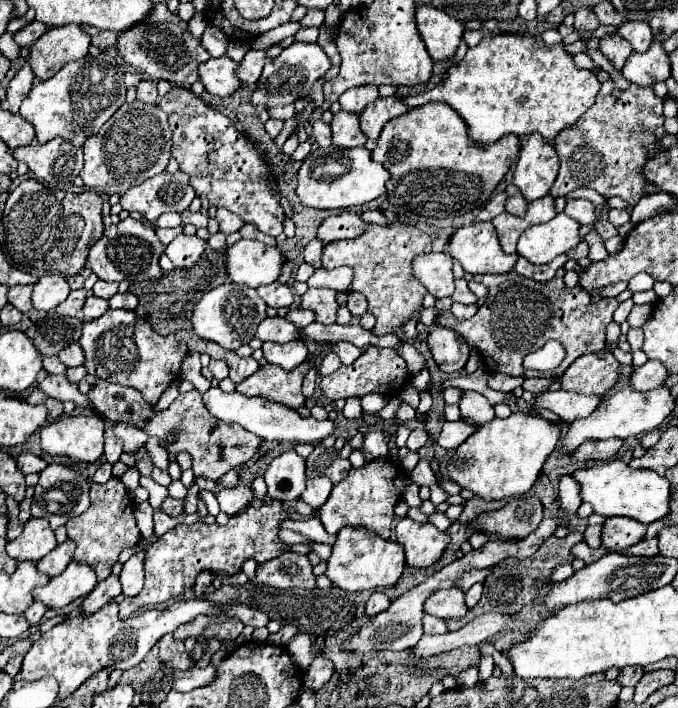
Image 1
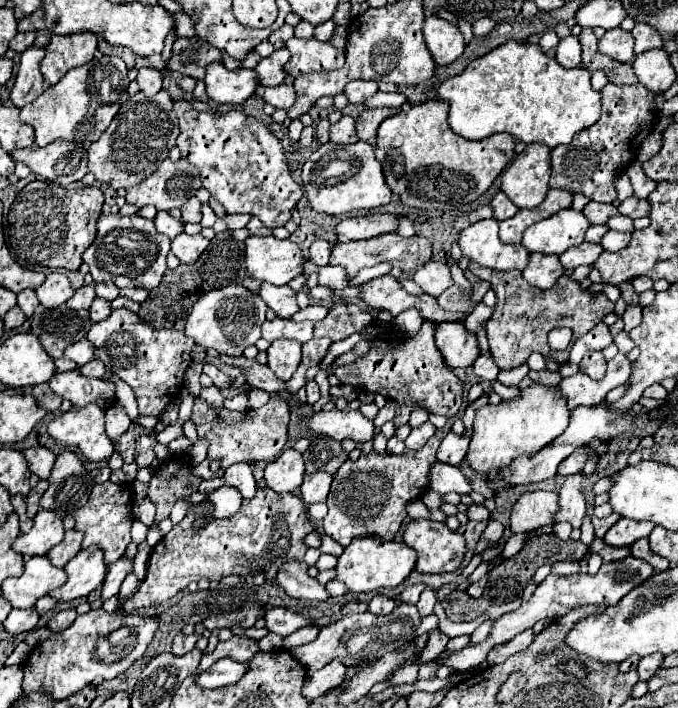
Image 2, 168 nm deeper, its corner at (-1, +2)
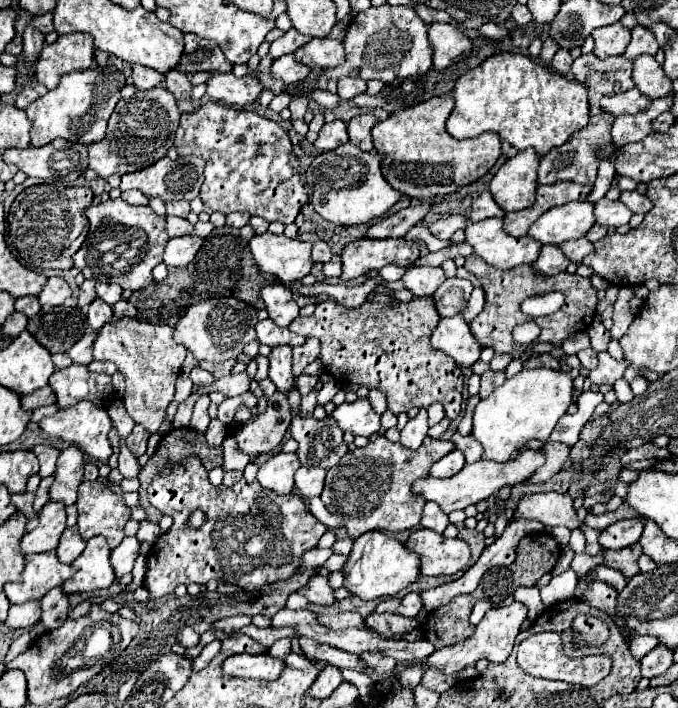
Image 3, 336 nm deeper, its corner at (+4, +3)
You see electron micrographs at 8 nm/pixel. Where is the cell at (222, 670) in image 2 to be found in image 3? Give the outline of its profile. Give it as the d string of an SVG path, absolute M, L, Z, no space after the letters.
M234 654L222 662L222 672L234 678L260 678L276 680L278 672L284 668L284 660L272 658L270 654Z

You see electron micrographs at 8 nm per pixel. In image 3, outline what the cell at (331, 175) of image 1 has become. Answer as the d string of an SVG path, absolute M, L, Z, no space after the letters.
M346 142L336 150L318 154L304 174L306 186L310 188L310 202L314 204L314 210L322 218L344 226L368 224L384 216L402 194L382 178L380 160L382 156L378 156L376 150L362 152L352 142Z

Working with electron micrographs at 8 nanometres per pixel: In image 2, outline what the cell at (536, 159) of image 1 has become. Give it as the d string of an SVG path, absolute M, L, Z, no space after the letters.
M533 143L517 155L501 177L501 191L519 207L537 207L549 191L549 159L551 149L543 143Z

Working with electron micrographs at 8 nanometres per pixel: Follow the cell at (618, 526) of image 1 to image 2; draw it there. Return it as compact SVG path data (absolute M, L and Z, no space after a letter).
M621 517L607 533L605 533L605 543L607 545L615 545L615 547L629 547L633 545L637 539L649 537L649 533L653 531L655 525L651 525L649 521L635 521L635 519L627 519Z

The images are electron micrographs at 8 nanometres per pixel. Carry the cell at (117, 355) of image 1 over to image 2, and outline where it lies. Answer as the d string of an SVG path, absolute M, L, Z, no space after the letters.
M113 309L107 319L93 323L87 339L97 349L95 359L103 361L113 375L133 387L139 403L139 415L161 417L165 407L181 393L185 385L185 371L191 365L191 347L195 345L195 341L185 337L183 331L157 331L135 313L127 309Z

